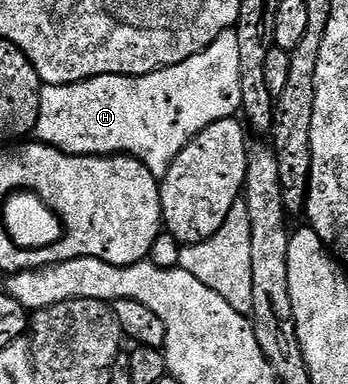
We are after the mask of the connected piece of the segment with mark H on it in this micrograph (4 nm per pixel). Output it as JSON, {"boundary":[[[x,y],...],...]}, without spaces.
{"boundary":[[[235,29],[222,32],[214,44],[202,52],[182,60],[182,64],[151,70],[137,78],[121,74],[107,74],[87,78],[85,82],[71,82],[65,86],[40,87],[40,111],[34,134],[41,142],[67,154],[126,154],[137,158],[158,180],[166,176],[170,164],[210,124],[237,117],[241,113],[242,80],[238,64],[238,36]]]}

